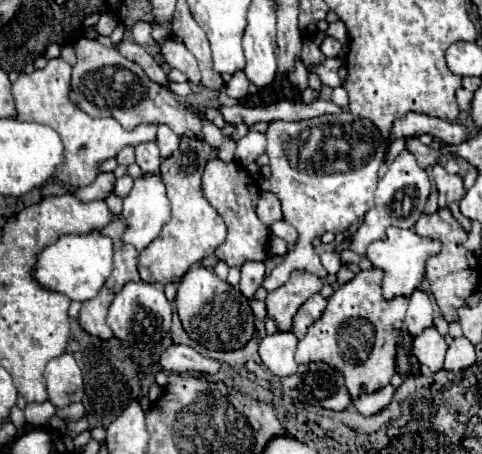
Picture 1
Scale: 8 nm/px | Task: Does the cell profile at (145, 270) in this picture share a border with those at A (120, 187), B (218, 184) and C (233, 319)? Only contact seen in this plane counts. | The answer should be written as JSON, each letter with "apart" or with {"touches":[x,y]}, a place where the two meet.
{"A":"apart","B":{"touches":[212,205]},"C":{"touches":[187,270]}}

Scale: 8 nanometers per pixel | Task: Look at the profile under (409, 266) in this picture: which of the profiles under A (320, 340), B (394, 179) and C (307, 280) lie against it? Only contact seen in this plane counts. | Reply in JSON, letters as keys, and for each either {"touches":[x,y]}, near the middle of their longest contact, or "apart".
{"A":{"touches":[381,286]},"B":{"touches":[385,235]},"C":"apart"}

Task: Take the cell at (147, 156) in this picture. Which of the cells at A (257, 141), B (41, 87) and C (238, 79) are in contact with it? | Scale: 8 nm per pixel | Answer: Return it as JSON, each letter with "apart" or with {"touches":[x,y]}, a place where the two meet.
{"A":"apart","B":{"touches":[144,142]},"C":"apart"}

